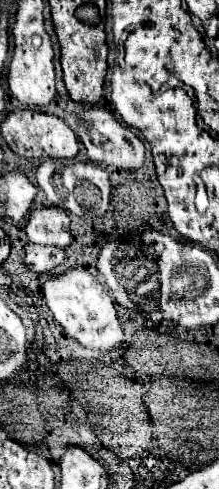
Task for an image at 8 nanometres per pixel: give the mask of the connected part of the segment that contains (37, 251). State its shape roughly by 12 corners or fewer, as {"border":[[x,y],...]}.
{"border":[[28,243],[24,263],[36,275],[52,275],[62,249]]}

